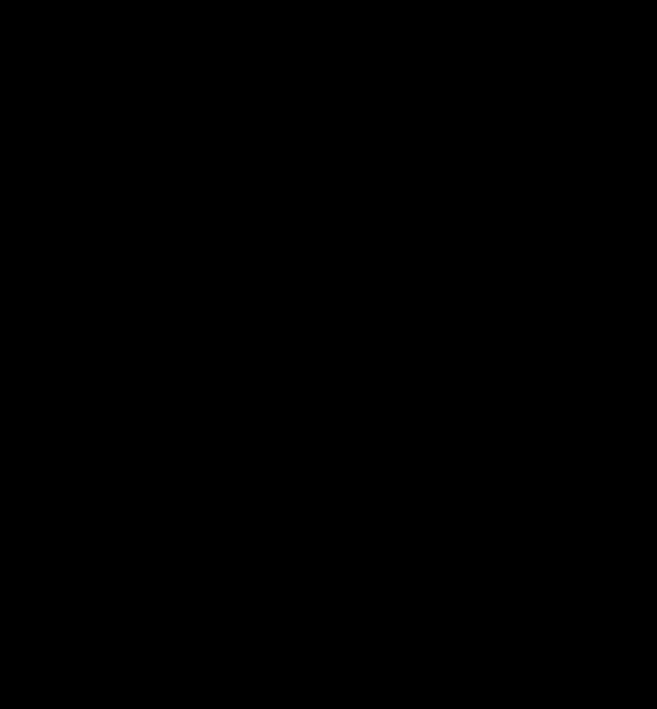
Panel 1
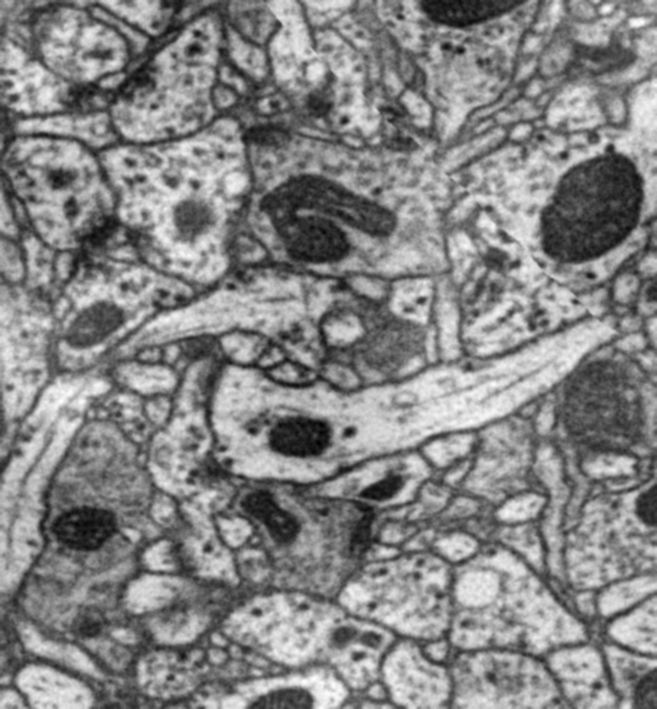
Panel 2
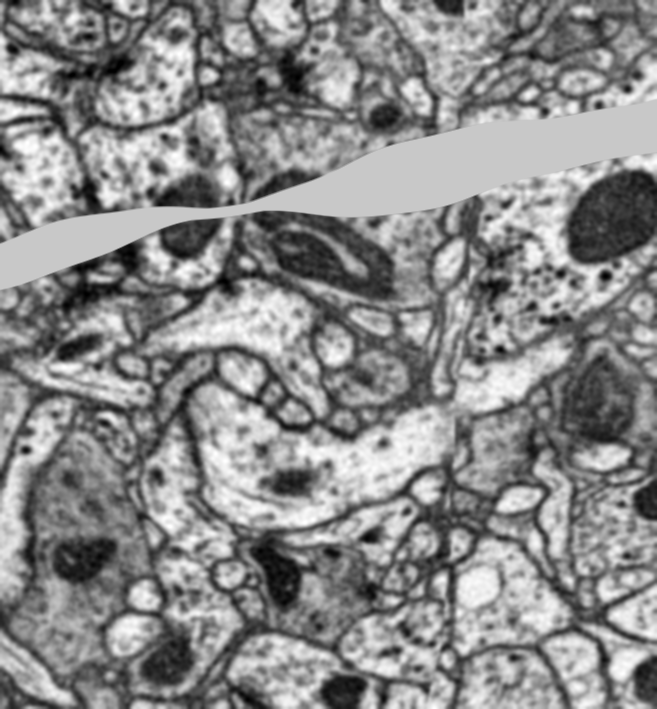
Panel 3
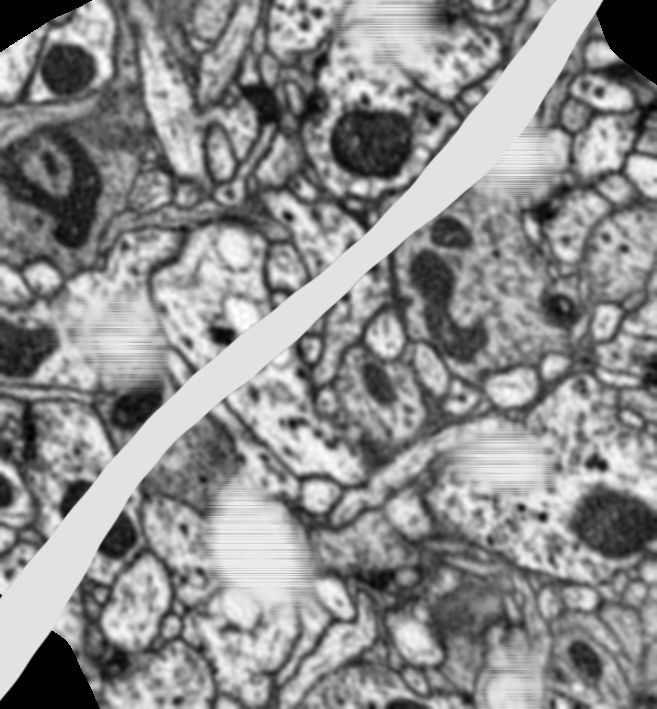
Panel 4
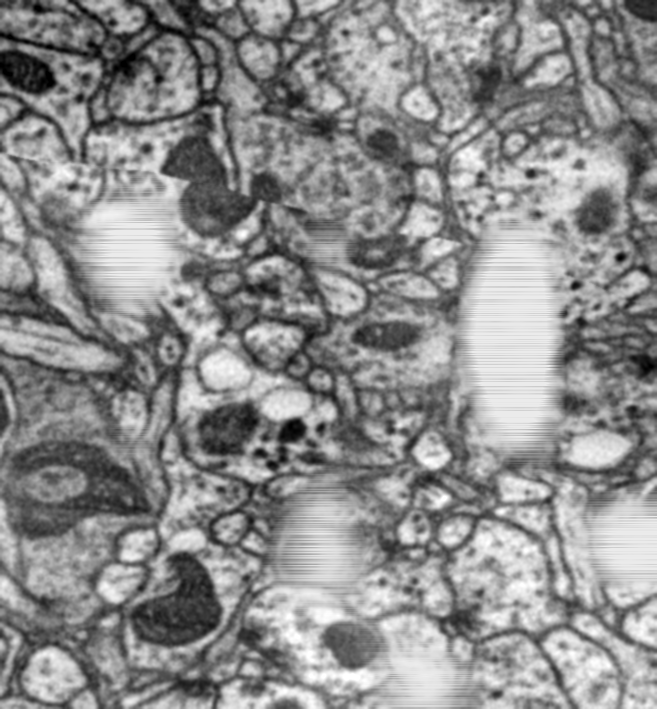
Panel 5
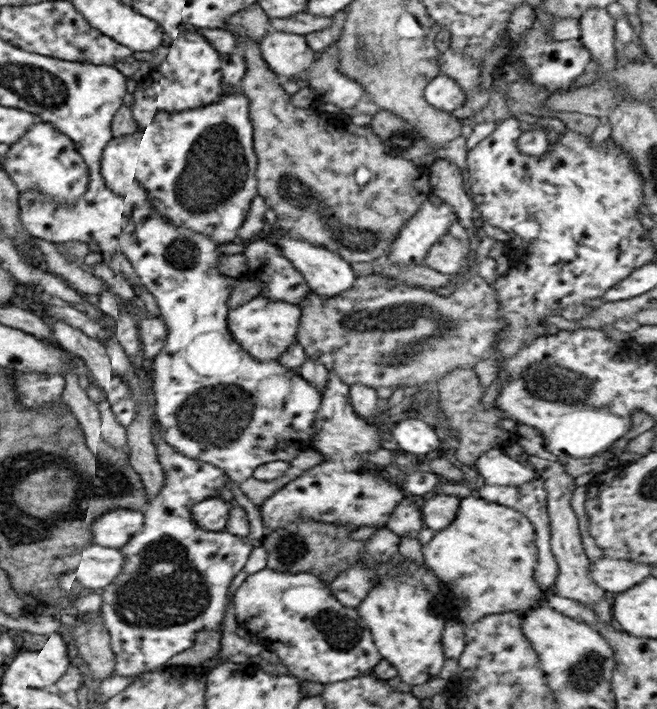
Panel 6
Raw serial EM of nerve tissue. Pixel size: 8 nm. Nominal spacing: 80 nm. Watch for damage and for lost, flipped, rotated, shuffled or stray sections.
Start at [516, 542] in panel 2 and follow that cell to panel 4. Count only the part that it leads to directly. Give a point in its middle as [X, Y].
[315, 620]

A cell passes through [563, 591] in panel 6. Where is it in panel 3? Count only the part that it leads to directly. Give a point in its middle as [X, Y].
[554, 514]

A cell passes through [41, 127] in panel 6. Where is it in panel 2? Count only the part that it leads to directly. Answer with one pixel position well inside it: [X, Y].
[69, 204]

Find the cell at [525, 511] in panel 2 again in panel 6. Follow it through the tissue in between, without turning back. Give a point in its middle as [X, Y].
[495, 468]

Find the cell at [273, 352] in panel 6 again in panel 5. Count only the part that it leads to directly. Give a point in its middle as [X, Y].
[273, 343]

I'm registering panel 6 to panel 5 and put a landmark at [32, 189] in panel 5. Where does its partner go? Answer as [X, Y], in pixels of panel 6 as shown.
[13, 196]

